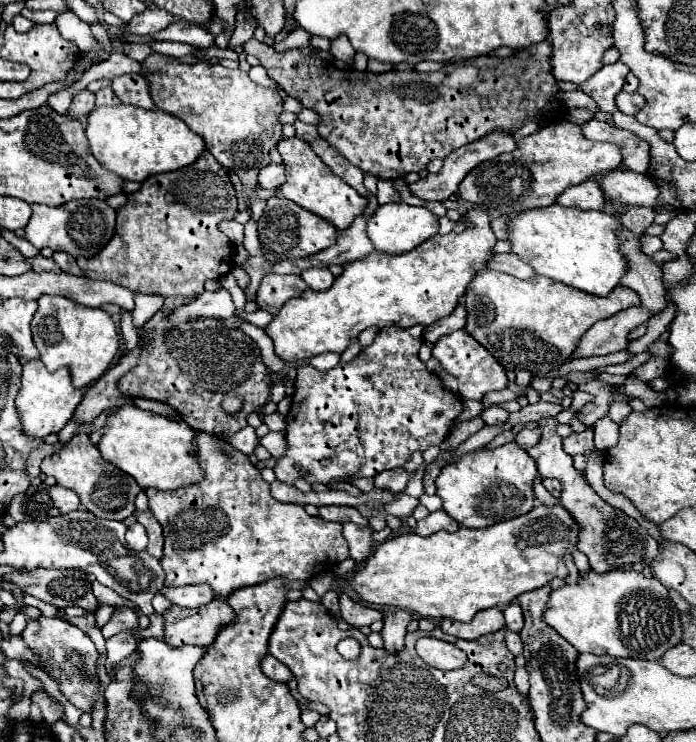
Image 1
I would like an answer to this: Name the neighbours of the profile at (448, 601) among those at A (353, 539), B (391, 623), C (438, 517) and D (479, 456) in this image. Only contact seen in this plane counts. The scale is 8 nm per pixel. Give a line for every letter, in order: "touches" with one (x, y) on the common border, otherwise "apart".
A: touches (368, 557)
B: touches (405, 610)
C: touches (436, 532)
D: touches (500, 521)

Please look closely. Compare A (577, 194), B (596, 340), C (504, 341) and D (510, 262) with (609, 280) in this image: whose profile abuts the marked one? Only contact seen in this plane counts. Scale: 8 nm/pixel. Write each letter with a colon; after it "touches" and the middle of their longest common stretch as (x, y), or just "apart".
A: touches (576, 207)
B: apart
C: touches (576, 288)
D: touches (524, 261)

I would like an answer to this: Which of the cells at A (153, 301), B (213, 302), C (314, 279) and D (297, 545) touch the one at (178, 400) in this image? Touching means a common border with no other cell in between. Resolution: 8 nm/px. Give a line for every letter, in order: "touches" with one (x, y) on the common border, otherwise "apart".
A: touches (150, 318)
B: touches (197, 318)
C: apart
D: touches (210, 434)

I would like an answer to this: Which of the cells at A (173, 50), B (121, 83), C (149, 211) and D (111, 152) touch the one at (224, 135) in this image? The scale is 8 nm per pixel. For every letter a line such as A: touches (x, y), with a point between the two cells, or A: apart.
A: touches (163, 54)
B: touches (150, 90)
C: touches (217, 160)
D: touches (185, 123)

